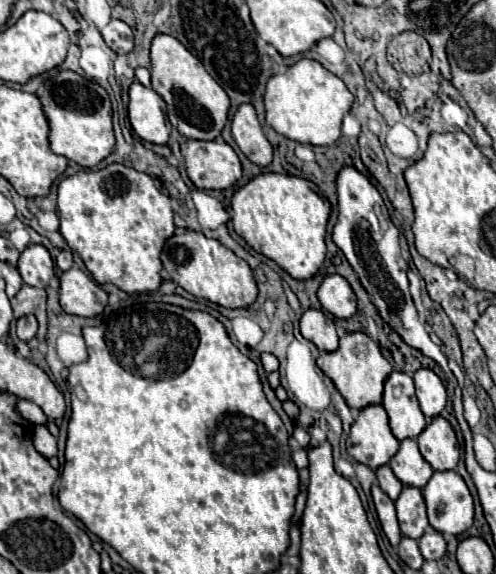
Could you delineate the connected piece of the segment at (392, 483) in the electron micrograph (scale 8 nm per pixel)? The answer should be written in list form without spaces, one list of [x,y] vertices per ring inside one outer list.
[[[384,465],[384,467],[376,469],[376,477],[378,477],[378,485],[380,485],[380,489],[382,489],[392,501],[396,501],[398,495],[400,495],[400,491],[402,491],[402,483],[394,477],[392,469],[390,469],[388,465]]]

